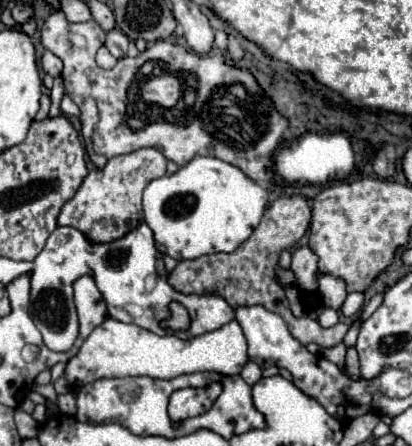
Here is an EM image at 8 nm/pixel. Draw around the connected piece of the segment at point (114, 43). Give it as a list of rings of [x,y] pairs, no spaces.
[[[113,29],[107,33],[107,41],[105,47],[109,49],[109,53],[117,59],[127,55],[127,47],[129,47],[129,37],[125,37],[125,33],[121,33],[119,29]]]

